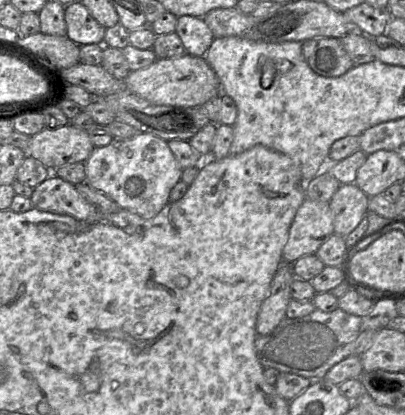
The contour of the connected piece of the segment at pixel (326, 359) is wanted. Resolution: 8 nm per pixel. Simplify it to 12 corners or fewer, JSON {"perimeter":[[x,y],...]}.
{"perimeter":[[337,308],[256,332],[264,368],[321,380],[352,354],[361,317]]}

